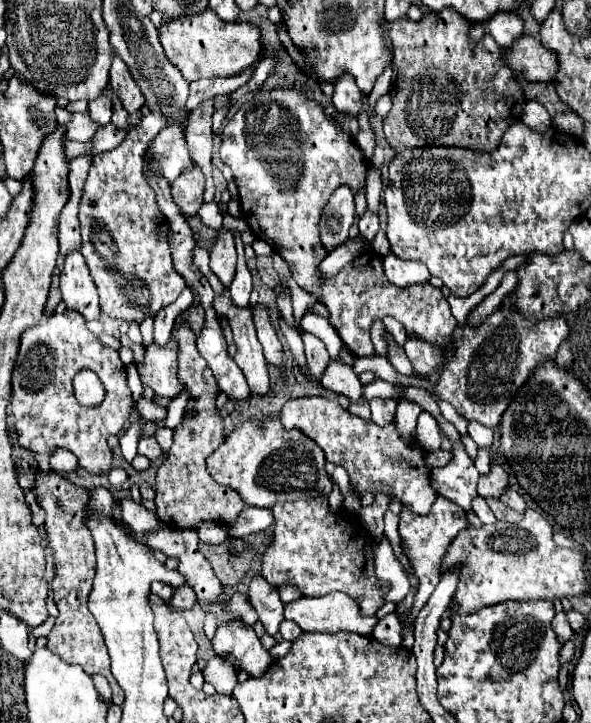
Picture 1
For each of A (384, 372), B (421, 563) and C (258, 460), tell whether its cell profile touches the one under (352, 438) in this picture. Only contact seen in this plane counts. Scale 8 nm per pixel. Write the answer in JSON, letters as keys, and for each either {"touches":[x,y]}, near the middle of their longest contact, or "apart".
{"A":"apart","B":{"touches":[418,513]},"C":{"touches":[305,435]}}

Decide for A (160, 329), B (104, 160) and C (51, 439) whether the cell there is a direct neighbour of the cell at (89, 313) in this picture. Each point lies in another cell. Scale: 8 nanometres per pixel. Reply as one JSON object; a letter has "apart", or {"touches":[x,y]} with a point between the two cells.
{"A":"apart","B":{"touches":[92,279]},"C":{"touches":[79,313]}}

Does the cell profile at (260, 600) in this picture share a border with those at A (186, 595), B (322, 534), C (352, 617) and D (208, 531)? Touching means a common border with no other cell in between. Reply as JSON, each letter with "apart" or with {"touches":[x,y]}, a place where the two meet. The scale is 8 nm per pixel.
{"A":"apart","B":{"touches":[269,582]},"C":{"touches":[283,611]},"D":"apart"}

